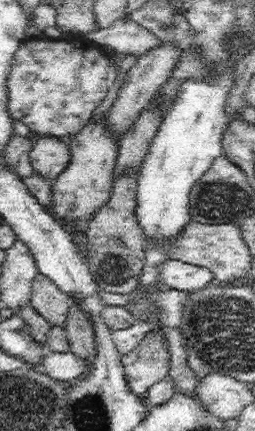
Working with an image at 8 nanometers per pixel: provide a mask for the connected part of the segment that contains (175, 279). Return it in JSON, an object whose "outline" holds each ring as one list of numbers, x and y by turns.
{"outline":[[166,259,157,269,165,288,192,292,214,282,211,270,178,259]]}

